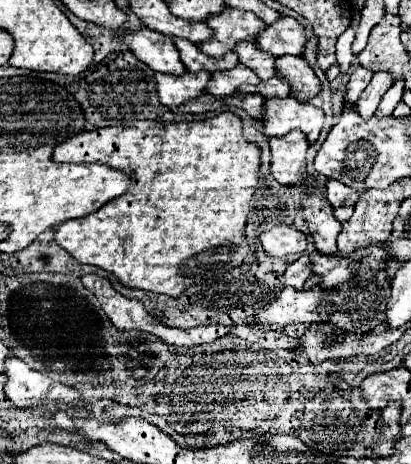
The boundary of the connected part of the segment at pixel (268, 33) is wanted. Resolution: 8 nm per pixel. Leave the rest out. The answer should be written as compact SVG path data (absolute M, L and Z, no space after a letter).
M281 16L275 24L265 26L259 38L255 38L257 48L273 54L275 58L285 54L301 54L305 48L305 28L289 16Z

